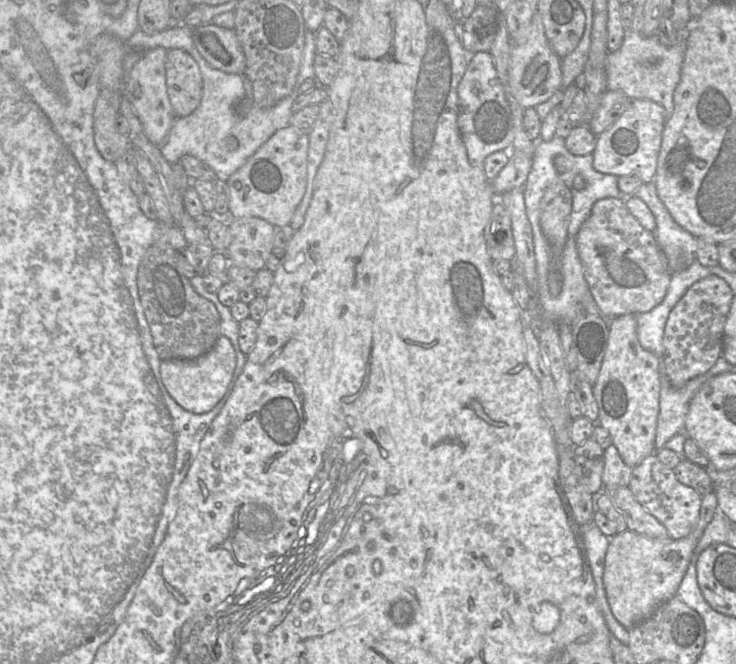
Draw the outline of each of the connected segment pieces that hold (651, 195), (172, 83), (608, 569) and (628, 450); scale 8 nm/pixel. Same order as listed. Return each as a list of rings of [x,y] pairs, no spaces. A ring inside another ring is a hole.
[[[654,182],[643,183],[633,194],[642,199],[656,220],[654,238],[665,255],[671,273],[688,268],[697,260],[697,239],[672,217],[657,194]]]
[[[182,49],[168,50],[165,60],[168,96],[177,117],[192,114],[203,96],[203,77],[194,58]]]
[[[714,492],[702,496],[699,520],[690,534],[682,539],[654,539],[636,532],[626,530],[610,538],[605,556],[603,584],[607,601],[616,620],[626,629],[647,619],[662,603],[676,596],[679,585],[689,565],[694,559],[694,552],[707,525],[720,512]]]
[[[624,314],[613,318],[609,323],[609,339],[597,381],[592,386],[598,405],[597,423],[606,429],[624,463],[633,468],[647,456],[655,454],[655,436],[659,415],[661,393],[660,360],[645,350],[637,337],[637,314]]]

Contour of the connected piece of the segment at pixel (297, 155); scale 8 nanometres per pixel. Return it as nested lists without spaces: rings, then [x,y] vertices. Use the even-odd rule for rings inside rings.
[[[288,125],[275,132],[227,180],[229,218],[258,217],[276,228],[290,227],[307,187],[308,134]]]

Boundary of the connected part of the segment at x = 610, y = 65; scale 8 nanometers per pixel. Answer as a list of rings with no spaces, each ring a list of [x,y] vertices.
[[[626,29],[621,47],[606,58],[607,88],[622,91],[631,99],[649,99],[659,103],[666,116],[674,110],[674,91],[681,79],[685,45],[667,45],[657,36],[644,36]]]

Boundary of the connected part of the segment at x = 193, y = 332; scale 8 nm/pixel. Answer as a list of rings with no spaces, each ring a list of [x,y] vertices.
[[[167,242],[152,244],[144,254],[138,268],[137,287],[144,315],[150,328],[153,344],[159,358],[196,359],[208,353],[221,336],[221,318],[215,305],[193,288],[190,277],[195,273],[186,263],[181,252]]]

